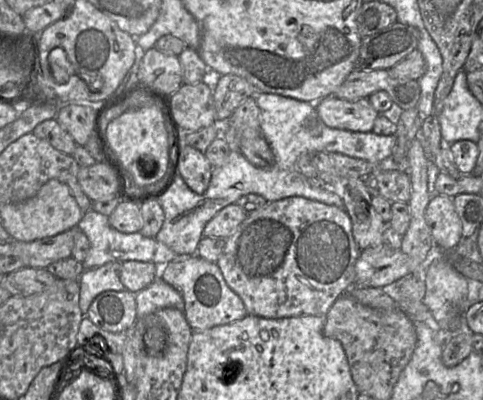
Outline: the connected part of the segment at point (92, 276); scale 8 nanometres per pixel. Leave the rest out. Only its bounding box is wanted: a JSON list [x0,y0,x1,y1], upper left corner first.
[79,262,124,315]

